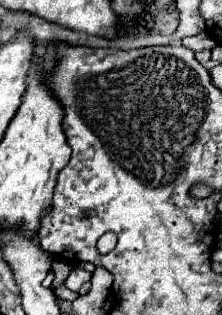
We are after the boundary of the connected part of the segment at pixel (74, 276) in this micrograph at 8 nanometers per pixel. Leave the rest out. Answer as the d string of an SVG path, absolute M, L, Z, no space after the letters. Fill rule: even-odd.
M75 267L75 269L69 273L69 279L65 281L65 287L67 287L67 289L71 289L71 291L79 291L79 289L81 289L81 285L83 285L83 283L87 283L89 279L91 279L91 273L87 273L87 271L83 271L83 269Z

